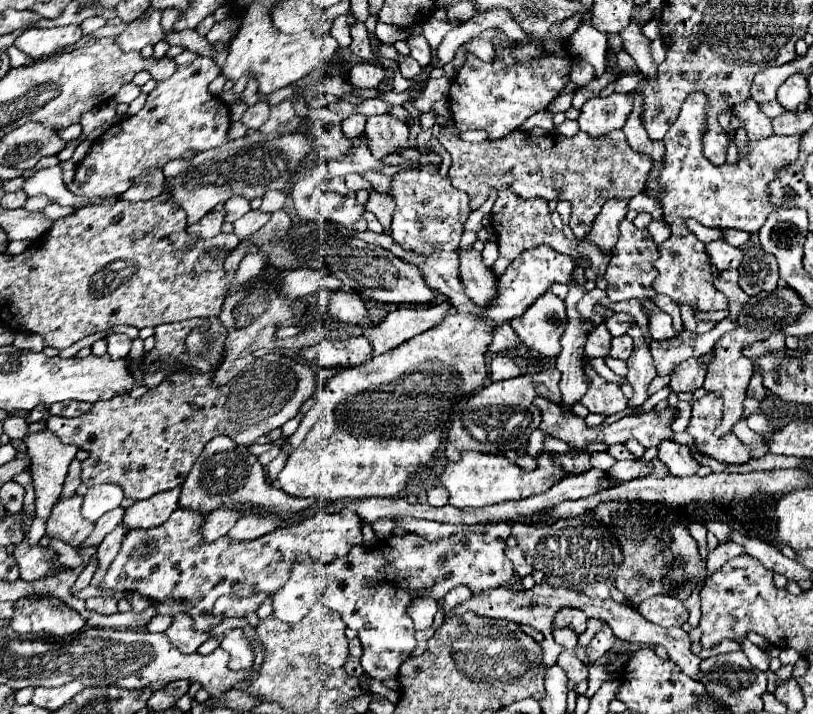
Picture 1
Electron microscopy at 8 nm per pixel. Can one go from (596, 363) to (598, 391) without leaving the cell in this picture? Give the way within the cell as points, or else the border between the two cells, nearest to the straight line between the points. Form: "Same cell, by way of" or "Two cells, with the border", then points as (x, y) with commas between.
Two cells, with the border (587, 363), (603, 379), (620, 386)

